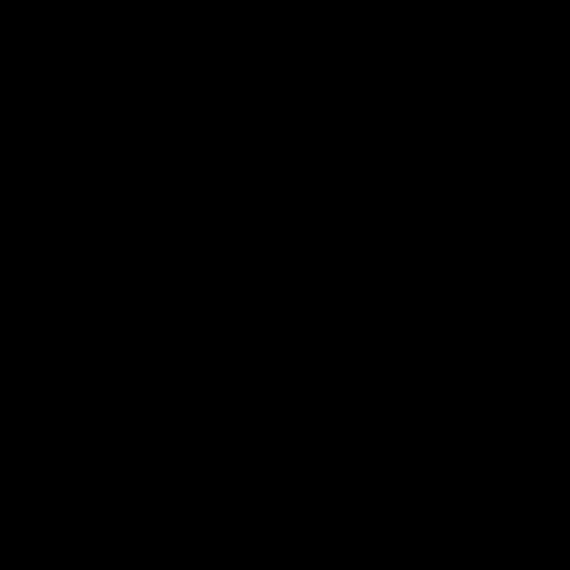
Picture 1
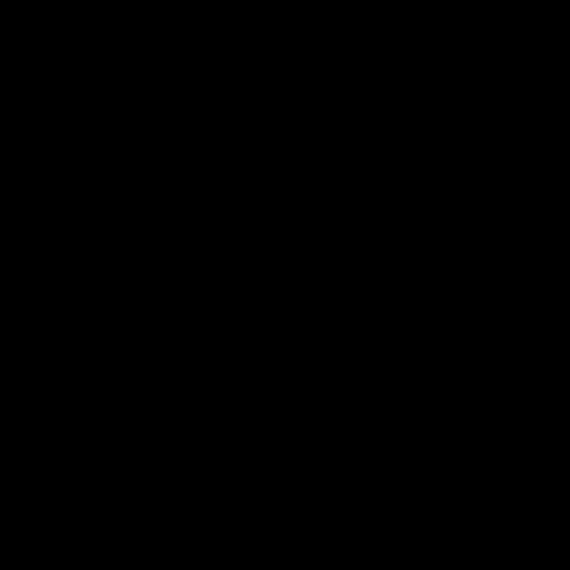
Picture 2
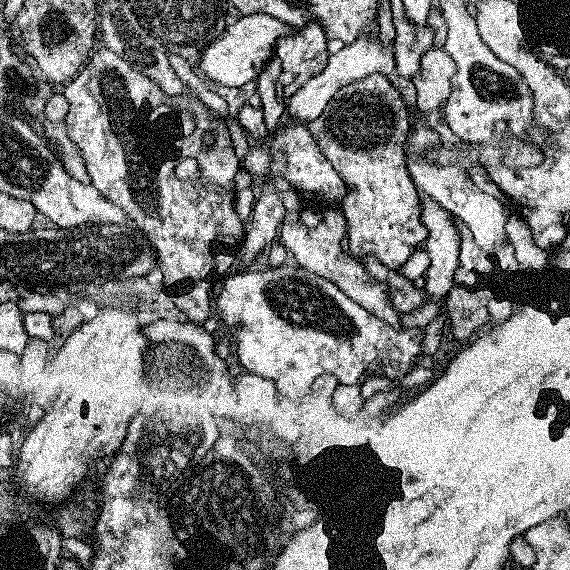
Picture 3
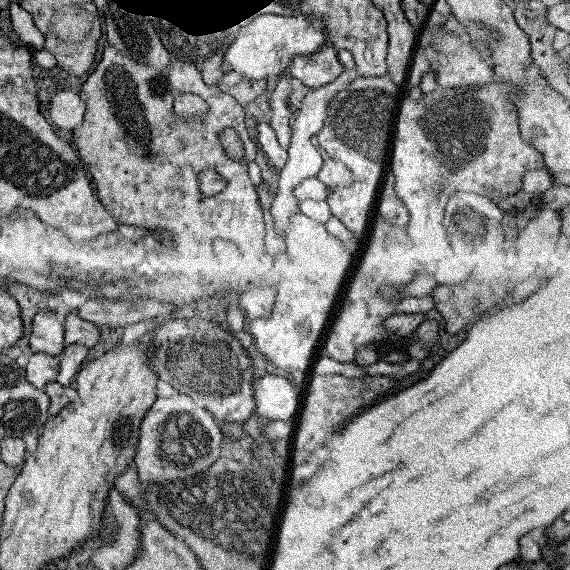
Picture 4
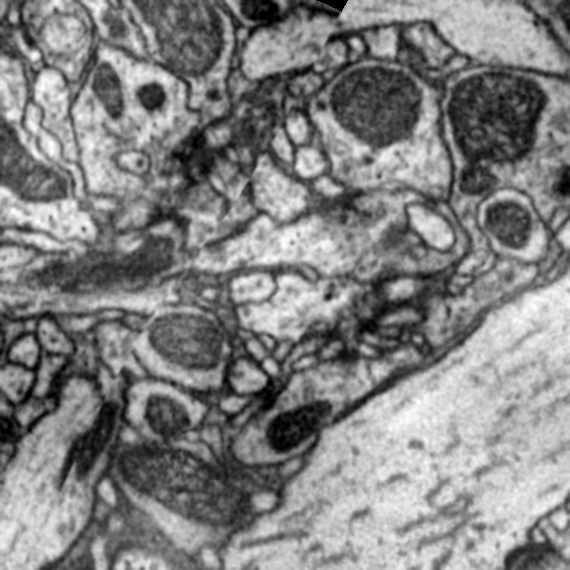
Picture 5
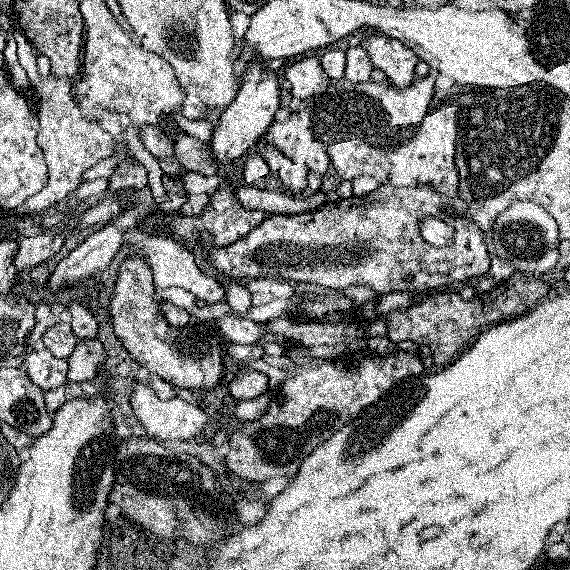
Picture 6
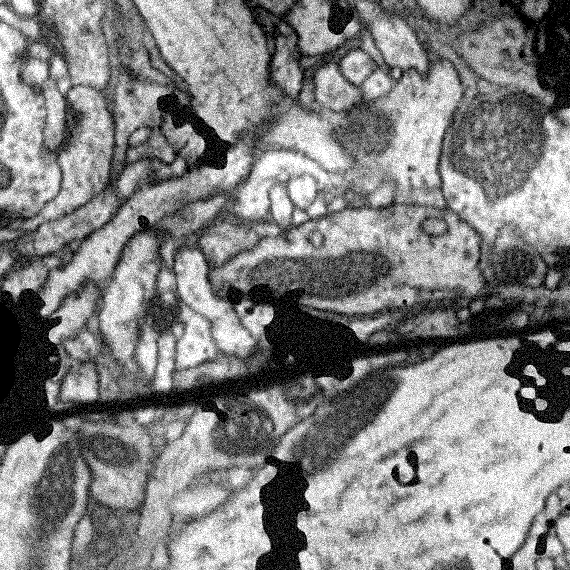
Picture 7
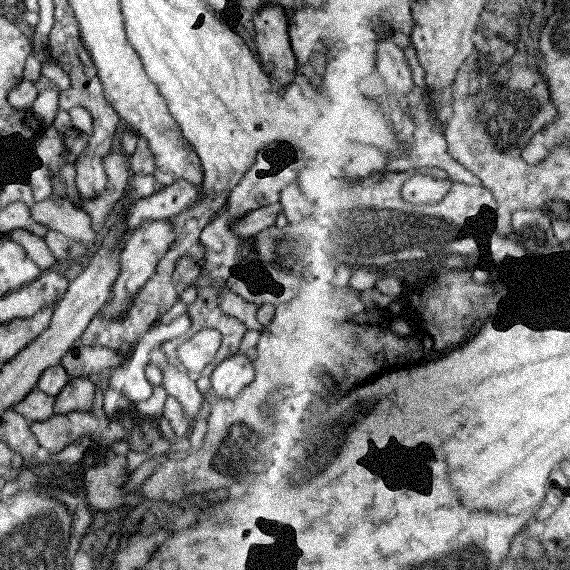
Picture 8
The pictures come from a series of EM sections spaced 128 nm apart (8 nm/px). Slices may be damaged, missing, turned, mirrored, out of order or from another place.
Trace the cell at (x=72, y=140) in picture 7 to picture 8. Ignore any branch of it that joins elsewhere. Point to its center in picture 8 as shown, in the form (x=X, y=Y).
(x=82, y=119)

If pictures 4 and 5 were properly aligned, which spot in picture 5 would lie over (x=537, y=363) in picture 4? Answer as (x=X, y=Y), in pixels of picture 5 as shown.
(x=547, y=352)

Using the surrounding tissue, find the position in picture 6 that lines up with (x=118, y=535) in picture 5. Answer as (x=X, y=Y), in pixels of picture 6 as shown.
(x=127, y=545)

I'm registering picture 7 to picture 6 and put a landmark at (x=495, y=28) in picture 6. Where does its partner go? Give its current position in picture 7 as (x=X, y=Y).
(x=513, y=31)

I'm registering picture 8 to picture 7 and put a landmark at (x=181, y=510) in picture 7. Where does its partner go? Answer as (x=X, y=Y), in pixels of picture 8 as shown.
(x=188, y=521)

